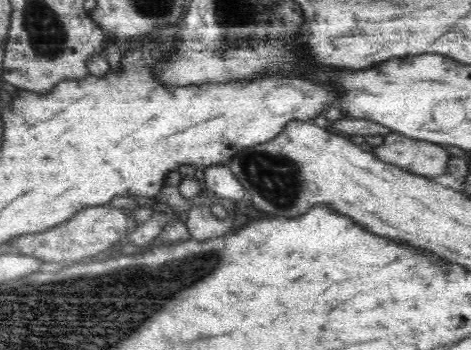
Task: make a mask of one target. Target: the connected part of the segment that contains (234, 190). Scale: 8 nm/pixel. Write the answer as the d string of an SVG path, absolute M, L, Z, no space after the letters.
M226 164L210 166L201 179L201 187L209 190L218 198L238 202L245 196L245 188L235 178L233 172Z

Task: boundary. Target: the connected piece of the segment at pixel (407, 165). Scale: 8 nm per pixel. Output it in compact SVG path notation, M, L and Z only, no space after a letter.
M390 132L384 143L372 151L380 160L415 175L434 177L449 172L450 153L442 145L426 143Z

